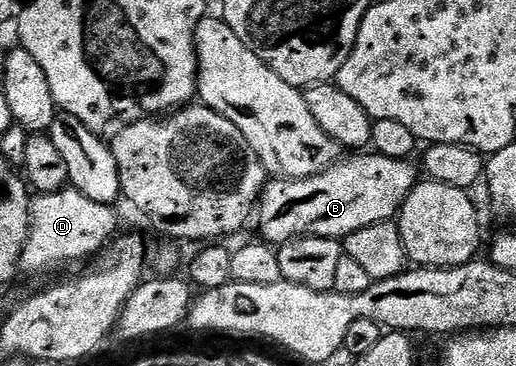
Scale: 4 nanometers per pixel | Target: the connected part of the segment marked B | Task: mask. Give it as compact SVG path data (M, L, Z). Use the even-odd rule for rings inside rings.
M377 154L351 156L354 156L351 160L339 159L332 167L303 180L271 179L262 189L262 195L256 205L256 224L258 220L258 228L262 231L261 239L275 246L286 244L299 236L323 236L338 240L356 230L364 230L364 226L394 220L401 212L402 204L408 198L408 194L414 189L415 184L419 183L420 172L418 176L410 160L397 160Z

